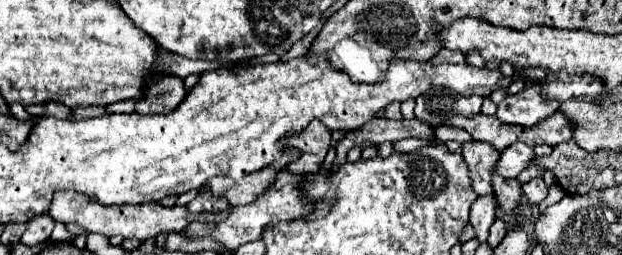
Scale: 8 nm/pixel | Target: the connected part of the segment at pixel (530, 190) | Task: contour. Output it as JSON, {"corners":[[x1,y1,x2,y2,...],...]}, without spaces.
{"corners":[[531,179,529,183,523,185,523,193,529,199,529,203,539,205,547,197,547,185,543,179]]}

